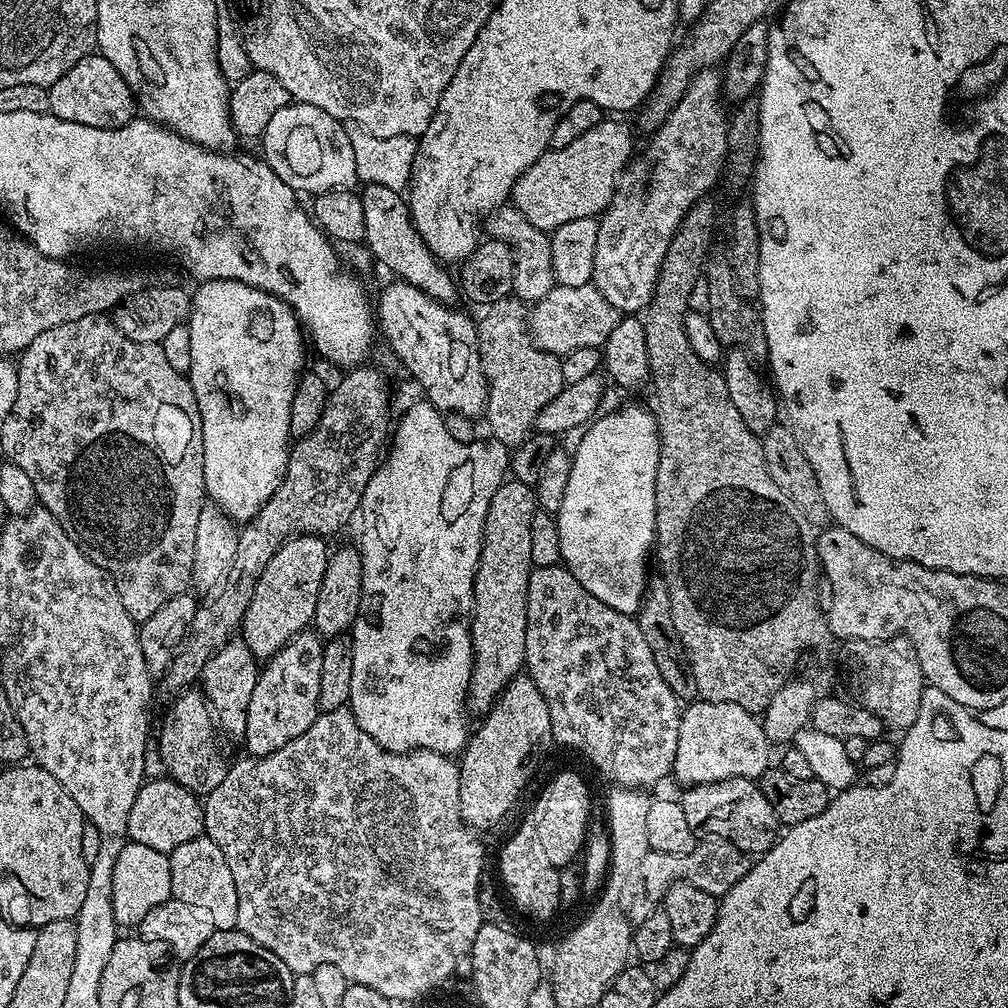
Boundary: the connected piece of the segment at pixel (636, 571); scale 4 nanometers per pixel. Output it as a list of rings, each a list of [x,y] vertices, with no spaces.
[[[628,404],[625,408],[620,408],[617,412],[612,412],[609,416],[601,415],[593,419],[591,423],[583,429],[580,441],[576,444],[576,452],[571,453],[572,465],[570,466],[570,482],[566,484],[566,498],[562,498],[562,506],[554,513],[556,525],[558,526],[558,546],[560,547],[560,558],[563,567],[578,578],[578,582],[598,602],[606,602],[614,610],[622,614],[635,617],[639,613],[641,604],[644,603],[644,589],[648,587],[650,573],[648,573],[648,556],[653,555],[656,543],[656,499],[654,498],[654,486],[656,485],[656,475],[658,474],[658,458],[660,457],[660,433],[656,430],[656,418],[651,411],[648,412],[640,404]]]

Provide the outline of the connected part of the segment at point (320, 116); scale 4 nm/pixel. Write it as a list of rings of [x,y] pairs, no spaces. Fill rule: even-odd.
[[[289,102],[266,126],[262,137],[264,153],[262,159],[269,164],[298,194],[333,192],[339,188],[355,189],[358,184],[354,166],[354,146],[346,134],[344,124],[335,120],[326,110],[299,102]]]

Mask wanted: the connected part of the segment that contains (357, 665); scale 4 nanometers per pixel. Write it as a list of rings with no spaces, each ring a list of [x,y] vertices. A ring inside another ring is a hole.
[[[417,399],[417,404],[412,404],[400,416],[400,421],[395,421],[394,431],[390,436],[390,447],[387,449],[386,455],[383,457],[382,463],[377,467],[376,473],[370,478],[370,482],[366,486],[366,490],[360,499],[358,509],[358,521],[360,520],[360,541],[358,547],[360,549],[360,557],[362,558],[362,602],[358,606],[358,614],[353,622],[350,635],[352,637],[352,653],[354,654],[354,678],[350,678],[350,698],[347,707],[352,709],[354,718],[358,722],[358,726],[362,726],[362,730],[366,730],[366,734],[370,734],[370,738],[374,738],[374,742],[378,742],[378,746],[382,746],[388,752],[415,752],[417,748],[425,748],[431,752],[441,752],[444,756],[452,756],[459,753],[467,744],[470,735],[470,727],[468,728],[469,709],[466,707],[468,702],[468,687],[470,686],[470,678],[472,677],[472,633],[470,625],[472,622],[472,595],[474,594],[474,578],[476,577],[476,567],[480,561],[480,551],[484,549],[484,523],[486,522],[486,514],[490,510],[490,502],[494,498],[494,494],[498,494],[502,478],[500,476],[500,462],[502,460],[510,460],[509,445],[503,444],[500,448],[492,448],[487,442],[475,442],[467,444],[466,442],[458,442],[454,438],[450,438],[450,433],[444,425],[445,413],[434,405],[428,403],[427,400]]]

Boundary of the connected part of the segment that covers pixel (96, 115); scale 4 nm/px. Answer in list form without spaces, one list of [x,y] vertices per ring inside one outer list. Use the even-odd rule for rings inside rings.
[[[99,54],[82,58],[82,62],[70,66],[70,70],[66,70],[66,74],[62,74],[62,78],[48,88],[48,97],[51,115],[82,126],[121,128],[138,116],[138,105],[130,86],[122,74],[110,66],[108,59]]]

